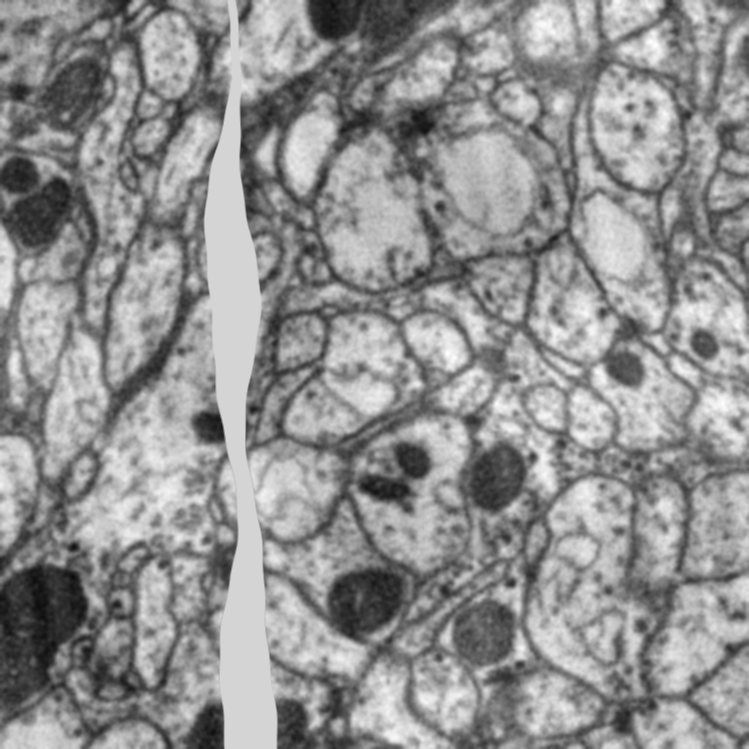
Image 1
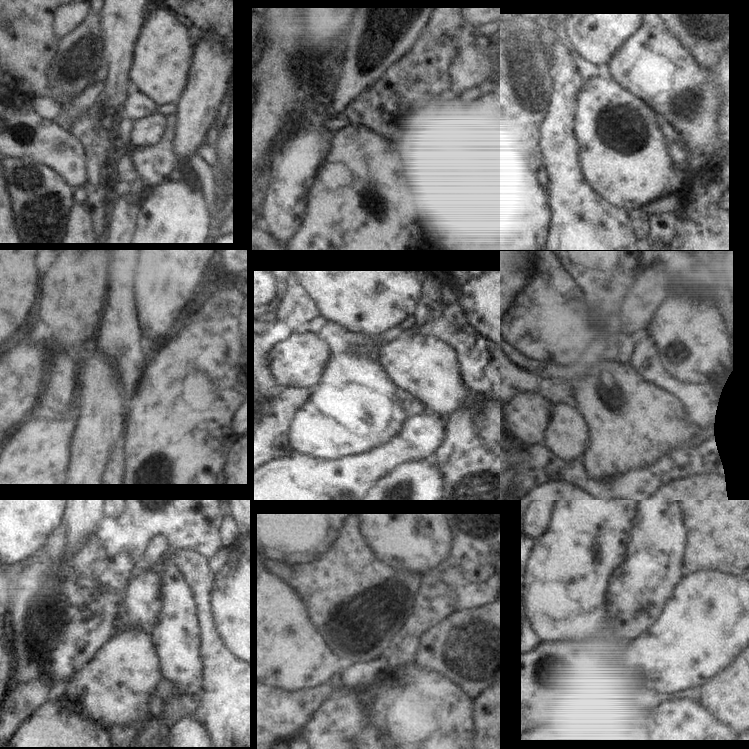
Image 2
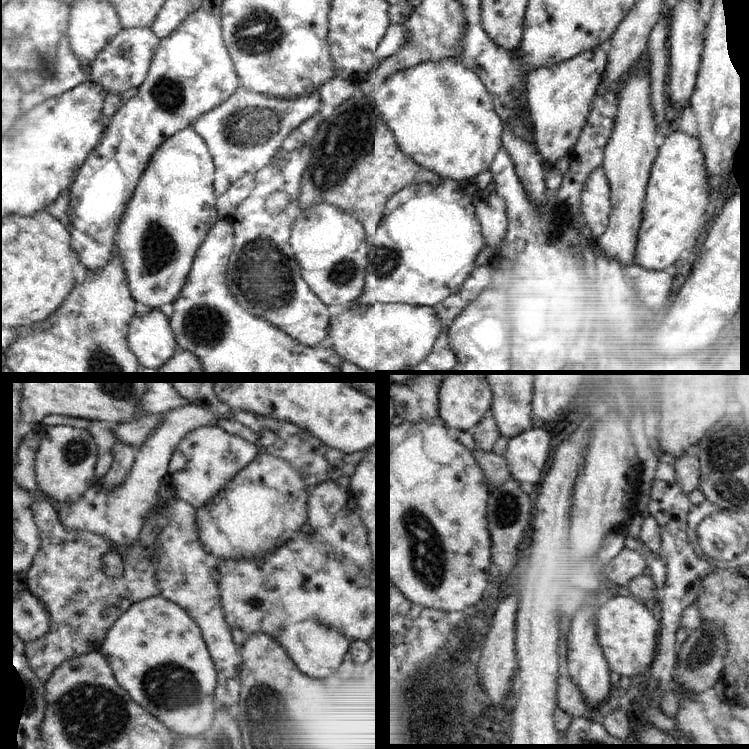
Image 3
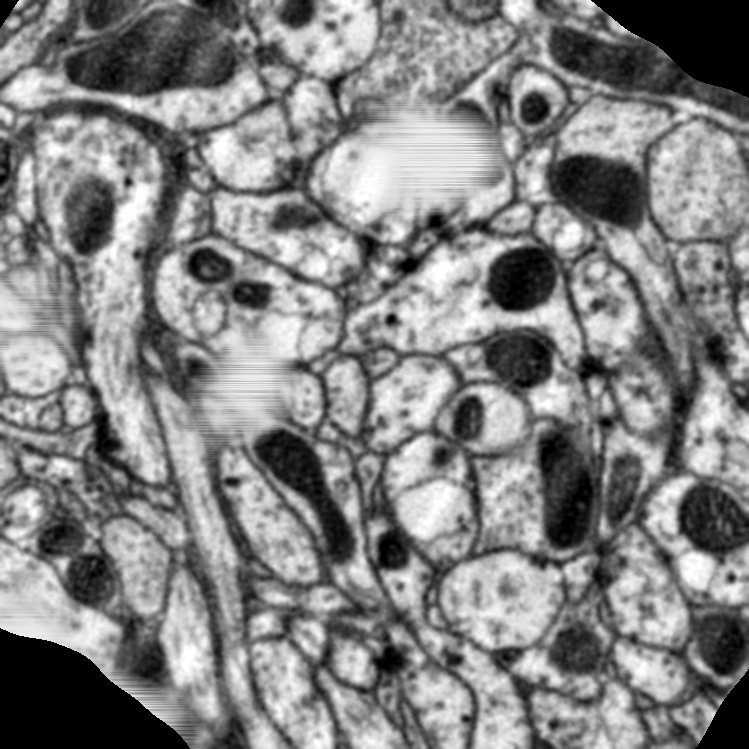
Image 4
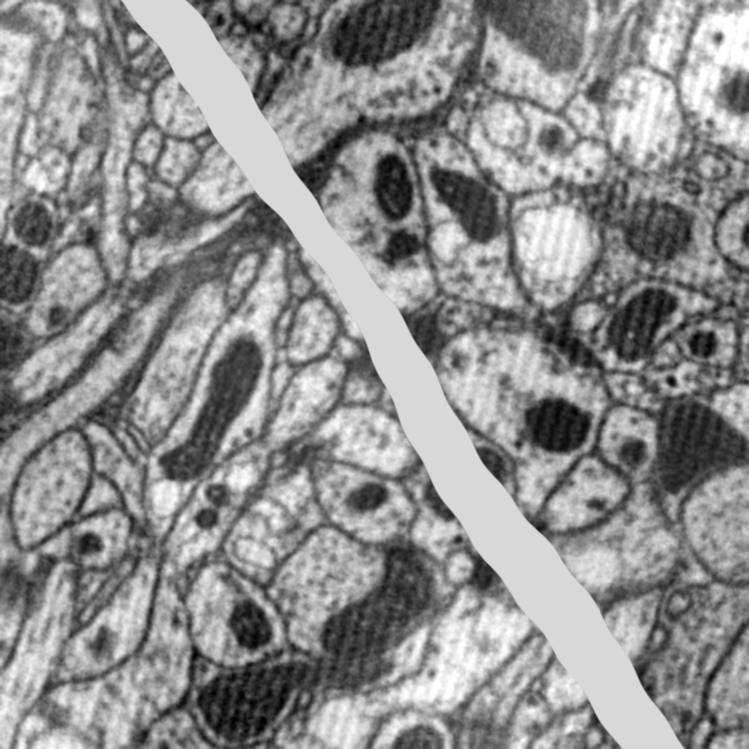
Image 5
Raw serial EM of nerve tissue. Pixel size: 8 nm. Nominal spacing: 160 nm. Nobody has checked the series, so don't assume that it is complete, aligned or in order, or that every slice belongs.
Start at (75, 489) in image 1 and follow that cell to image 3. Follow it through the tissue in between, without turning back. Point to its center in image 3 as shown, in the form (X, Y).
(594, 194)

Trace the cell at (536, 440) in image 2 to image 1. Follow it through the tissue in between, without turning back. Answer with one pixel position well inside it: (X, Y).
(546, 406)

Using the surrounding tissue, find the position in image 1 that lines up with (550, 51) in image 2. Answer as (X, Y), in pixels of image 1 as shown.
(577, 37)

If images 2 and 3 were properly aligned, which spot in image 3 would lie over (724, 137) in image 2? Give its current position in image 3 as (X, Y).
(62, 691)

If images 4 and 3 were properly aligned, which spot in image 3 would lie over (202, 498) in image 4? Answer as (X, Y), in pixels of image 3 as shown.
(597, 412)

